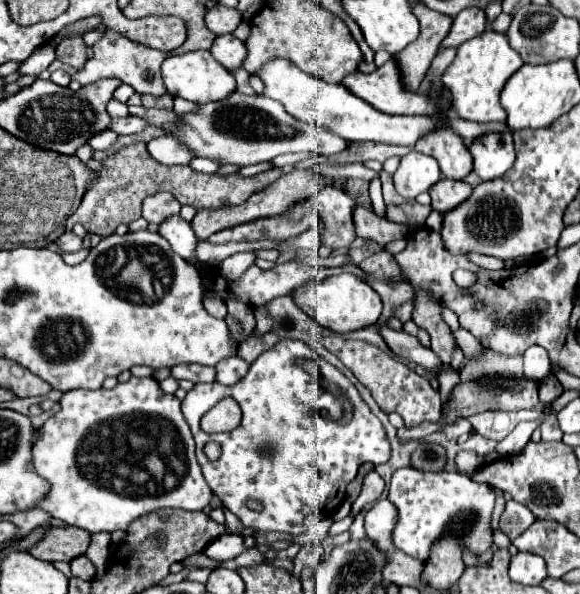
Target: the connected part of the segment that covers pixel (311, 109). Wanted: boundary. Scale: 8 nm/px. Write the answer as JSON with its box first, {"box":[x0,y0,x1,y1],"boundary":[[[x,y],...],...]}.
{"box":[257,59,437,147],"boundary":[[[273,59],[257,71],[259,79],[263,81],[265,89],[263,95],[277,99],[283,103],[285,111],[293,115],[299,121],[307,121],[313,125],[321,125],[339,137],[351,141],[379,141],[379,143],[393,143],[393,145],[405,145],[413,147],[415,141],[437,127],[437,119],[429,117],[405,117],[405,115],[385,115],[381,111],[375,111],[369,107],[365,101],[359,101],[359,97],[351,95],[345,87],[341,85],[331,85],[325,83],[305,71],[301,71],[295,63],[289,63],[289,59]]]}

